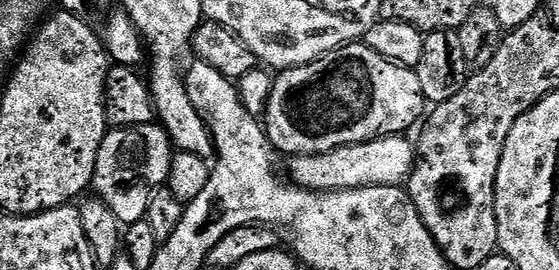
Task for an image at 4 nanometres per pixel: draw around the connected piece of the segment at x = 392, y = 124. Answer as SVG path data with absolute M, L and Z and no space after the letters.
M353 43L335 53L327 53L309 65L299 65L275 74L266 110L266 132L273 150L281 154L325 153L343 145L407 134L407 129L420 116L421 120L425 113L426 100L415 69L395 65L370 51L368 45Z

